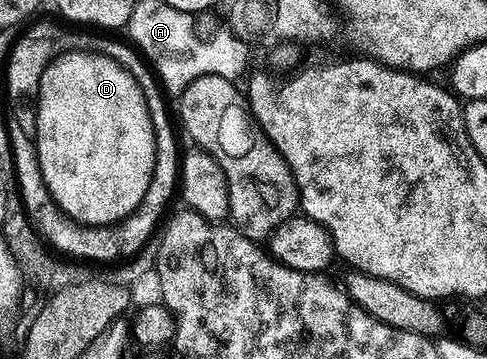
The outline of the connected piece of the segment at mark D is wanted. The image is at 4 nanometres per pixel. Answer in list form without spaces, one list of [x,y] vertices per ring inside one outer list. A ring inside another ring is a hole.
[[[91,51],[75,52],[59,53],[50,62],[46,70],[43,71],[43,77],[40,79],[37,117],[35,119],[35,135],[37,137],[36,144],[38,146],[38,158],[40,159],[40,171],[44,175],[44,183],[52,195],[52,199],[58,204],[58,208],[74,221],[79,221],[81,225],[94,225],[97,227],[116,225],[119,221],[123,221],[129,213],[136,211],[136,207],[140,207],[140,203],[144,199],[144,191],[148,191],[148,183],[152,183],[154,160],[156,159],[152,119],[148,115],[148,103],[144,103],[144,95],[140,91],[136,79],[132,79],[132,75],[127,69],[120,67],[110,57],[106,57],[102,53]]]

